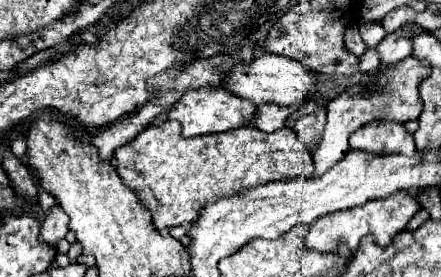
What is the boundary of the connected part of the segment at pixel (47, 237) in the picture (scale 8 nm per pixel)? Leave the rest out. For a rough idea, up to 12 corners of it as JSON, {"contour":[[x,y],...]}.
{"contour":[[60,207],[46,213],[40,241],[56,247],[68,233]]}

